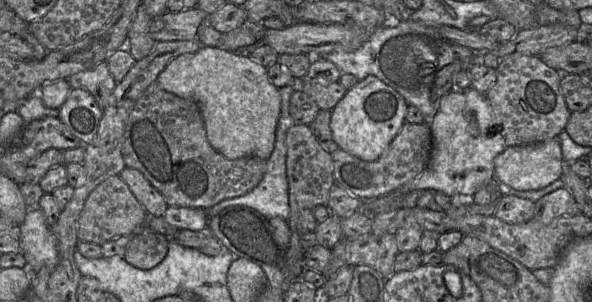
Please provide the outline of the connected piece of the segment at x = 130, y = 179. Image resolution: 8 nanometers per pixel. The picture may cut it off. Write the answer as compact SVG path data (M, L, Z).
M125 167L119 174L149 216L163 217L168 207L161 193L134 168Z

